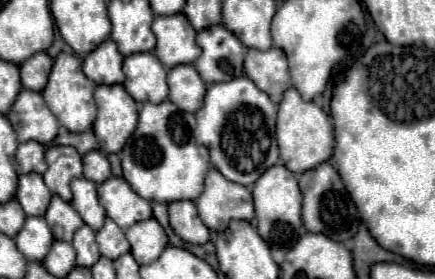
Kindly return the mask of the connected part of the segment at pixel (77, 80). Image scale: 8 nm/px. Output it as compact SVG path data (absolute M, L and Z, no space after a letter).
M64 49L54 59L52 71L48 75L48 83L42 91L42 97L62 127L66 127L68 131L80 133L80 131L88 131L96 119L96 103L92 97L94 89L96 89L96 83L92 83L82 73L82 59L74 51Z

